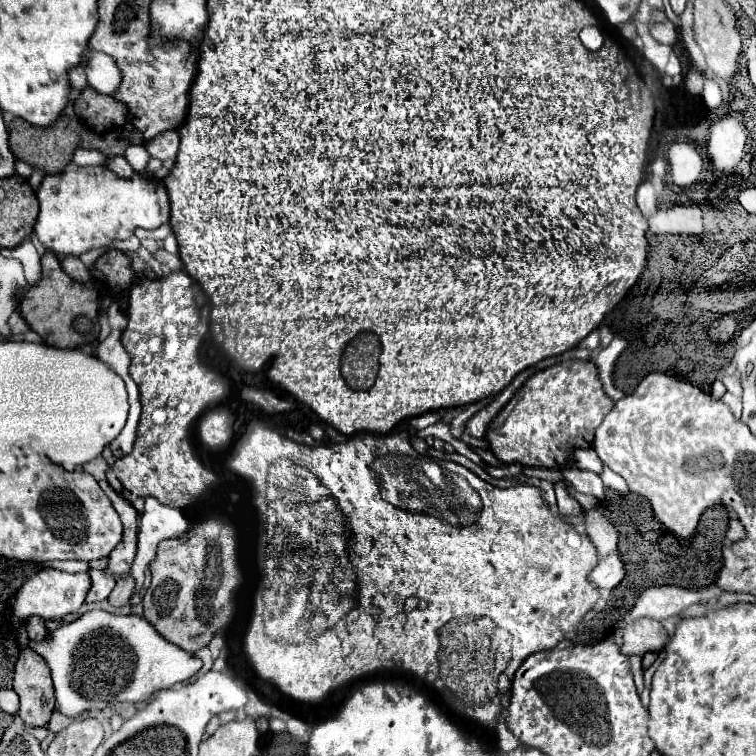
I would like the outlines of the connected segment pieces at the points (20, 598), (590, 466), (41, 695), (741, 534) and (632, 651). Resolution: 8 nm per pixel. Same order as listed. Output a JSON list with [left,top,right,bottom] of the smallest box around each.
[[14,569,90,621],[574,449,602,473],[14,649,54,727],[726,519,746,541],[624,619,668,655]]

